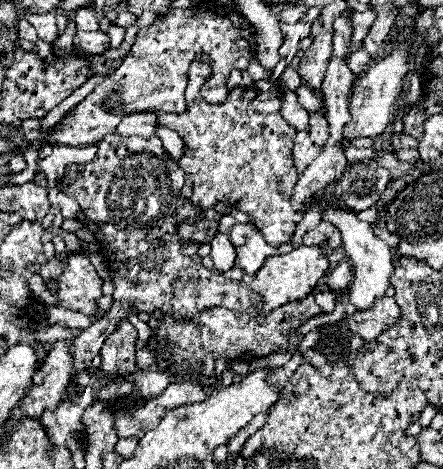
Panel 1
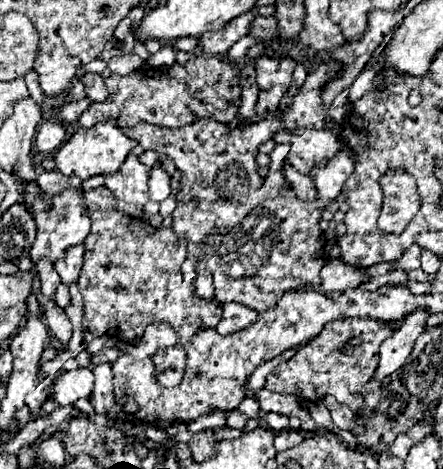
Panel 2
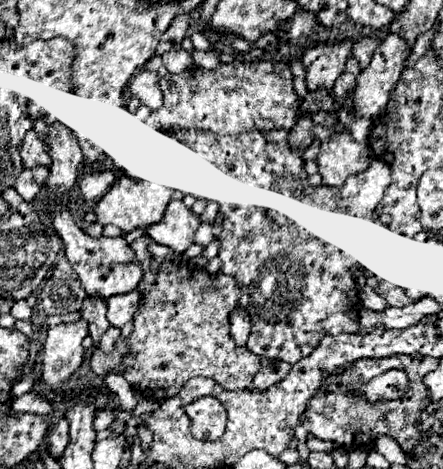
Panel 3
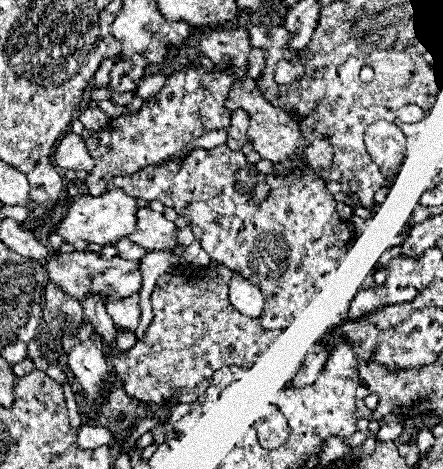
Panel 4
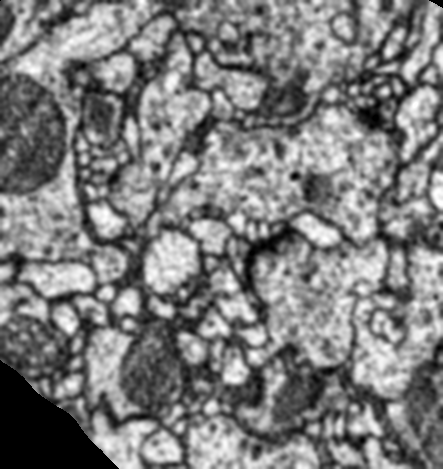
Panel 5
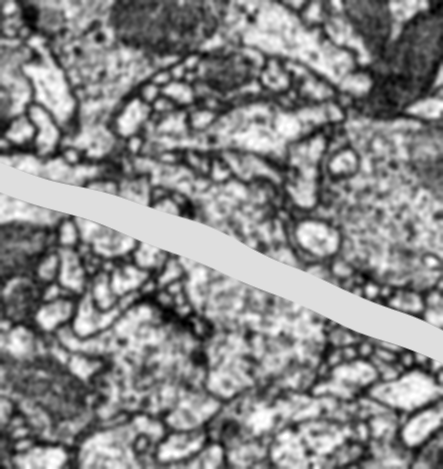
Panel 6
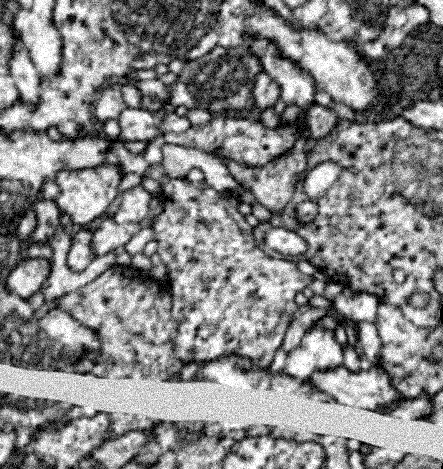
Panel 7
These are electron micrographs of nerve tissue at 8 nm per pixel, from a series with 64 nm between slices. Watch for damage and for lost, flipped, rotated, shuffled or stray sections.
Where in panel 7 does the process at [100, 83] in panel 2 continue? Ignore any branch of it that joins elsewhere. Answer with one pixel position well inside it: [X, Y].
[111, 103]

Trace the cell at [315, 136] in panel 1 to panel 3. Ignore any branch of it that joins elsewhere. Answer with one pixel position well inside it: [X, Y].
[95, 311]

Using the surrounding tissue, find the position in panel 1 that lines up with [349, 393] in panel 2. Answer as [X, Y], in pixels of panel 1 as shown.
[21, 54]

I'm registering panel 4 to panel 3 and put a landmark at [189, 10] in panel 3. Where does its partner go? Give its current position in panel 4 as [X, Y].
[89, 70]

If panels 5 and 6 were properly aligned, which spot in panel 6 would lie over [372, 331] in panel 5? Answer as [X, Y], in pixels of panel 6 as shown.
[134, 436]

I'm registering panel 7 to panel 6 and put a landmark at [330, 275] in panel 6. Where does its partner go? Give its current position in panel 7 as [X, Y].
[296, 271]

